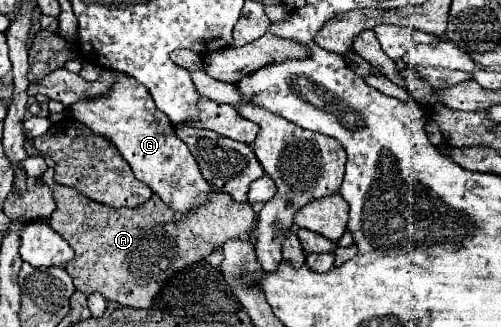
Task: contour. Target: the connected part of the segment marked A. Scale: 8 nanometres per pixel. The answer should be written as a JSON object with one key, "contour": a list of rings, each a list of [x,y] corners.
{"contour":[[[48,167],[42,177],[43,182],[53,189],[55,203],[57,203],[57,211],[51,215],[49,225],[57,233],[61,233],[75,249],[75,259],[65,265],[67,273],[73,277],[75,289],[81,291],[83,295],[91,295],[99,291],[101,295],[107,295],[107,301],[117,301],[127,307],[139,307],[139,309],[153,307],[159,291],[173,277],[173,273],[177,273],[177,269],[203,261],[229,239],[249,239],[257,221],[251,203],[237,203],[235,199],[231,199],[231,195],[223,191],[211,193],[211,203],[195,207],[187,213],[171,211],[157,195],[153,195],[149,201],[133,209],[127,207],[113,209],[109,205],[95,203],[83,197],[77,189],[55,183],[53,176],[54,169]]]}

